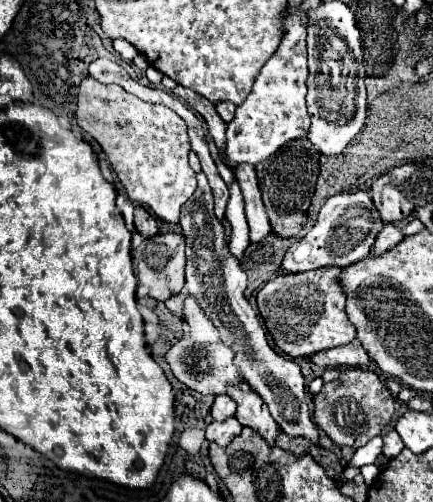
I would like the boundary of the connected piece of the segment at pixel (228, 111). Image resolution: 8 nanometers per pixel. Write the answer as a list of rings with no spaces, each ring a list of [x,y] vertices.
[[[220,101],[220,103],[216,103],[216,109],[218,109],[220,117],[222,117],[226,123],[234,119],[234,109],[236,109],[234,103],[230,103],[230,101]]]

